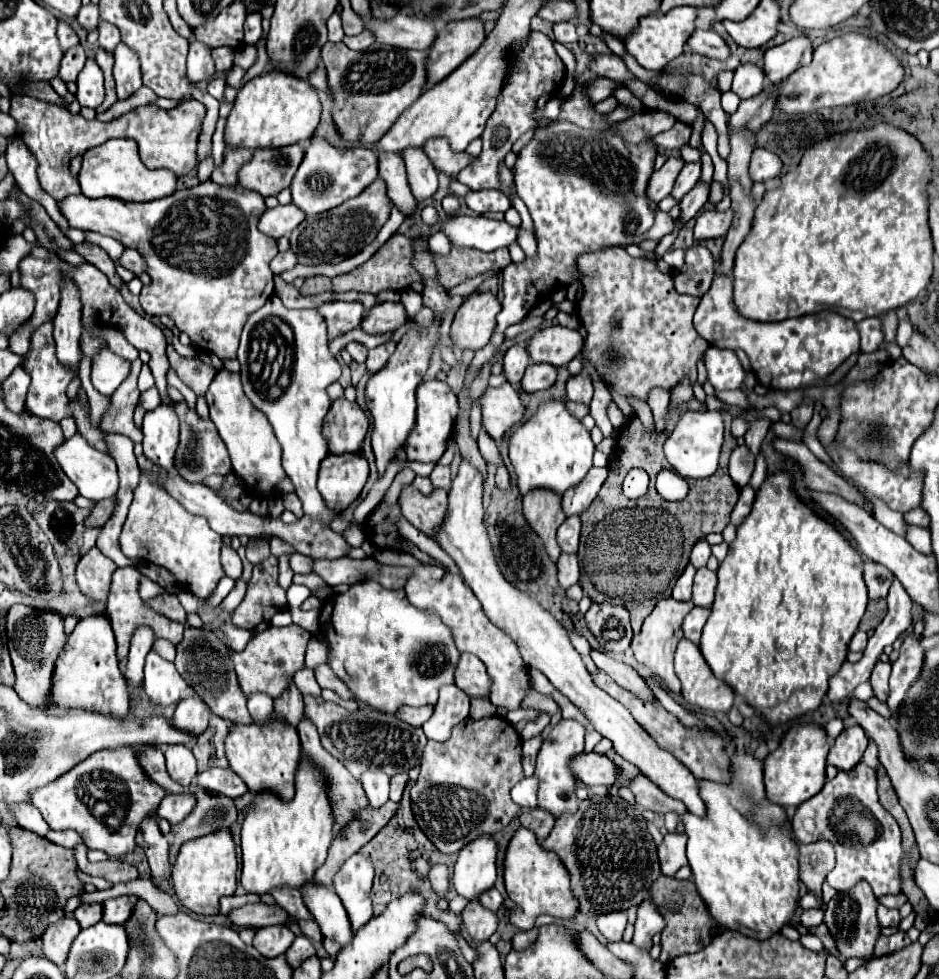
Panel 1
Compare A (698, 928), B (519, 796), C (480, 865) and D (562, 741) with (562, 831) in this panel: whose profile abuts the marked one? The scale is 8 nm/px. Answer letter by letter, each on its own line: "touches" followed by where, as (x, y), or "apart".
A: touches (651, 885)
B: apart
C: apart
D: touches (570, 813)

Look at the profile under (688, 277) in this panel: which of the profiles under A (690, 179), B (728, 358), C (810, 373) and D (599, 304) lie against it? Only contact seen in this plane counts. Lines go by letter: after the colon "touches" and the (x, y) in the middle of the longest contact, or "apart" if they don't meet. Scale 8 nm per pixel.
A: apart
B: apart
C: touches (709, 288)
D: touches (681, 292)

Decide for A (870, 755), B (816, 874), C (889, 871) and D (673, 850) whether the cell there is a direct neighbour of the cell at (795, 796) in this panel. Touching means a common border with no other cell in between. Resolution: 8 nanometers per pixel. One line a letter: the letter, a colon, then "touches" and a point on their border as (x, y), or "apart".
A: apart
B: apart
C: touches (812, 796)
D: apart

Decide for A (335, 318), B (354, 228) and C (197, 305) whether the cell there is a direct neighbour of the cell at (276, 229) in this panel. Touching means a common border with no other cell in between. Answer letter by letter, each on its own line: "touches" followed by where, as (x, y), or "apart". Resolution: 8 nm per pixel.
A: apart
B: touches (296, 226)
C: touches (261, 230)

